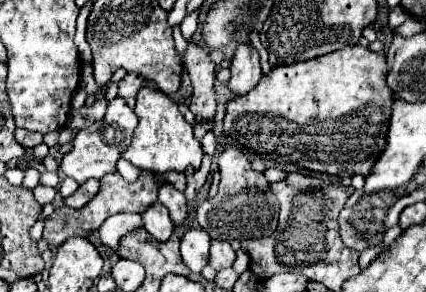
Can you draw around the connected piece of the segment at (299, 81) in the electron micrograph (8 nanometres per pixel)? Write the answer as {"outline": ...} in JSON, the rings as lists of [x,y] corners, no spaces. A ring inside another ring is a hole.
{"outline":[[[352,45],[352,47],[342,47],[340,51],[332,51],[332,55],[322,55],[320,59],[308,59],[308,63],[294,63],[294,65],[280,65],[280,67],[272,67],[270,73],[266,73],[260,83],[244,93],[238,95],[236,99],[226,103],[226,115],[224,115],[224,135],[236,139],[236,143],[246,149],[248,153],[260,157],[266,161],[266,165],[276,165],[276,167],[284,167],[284,165],[296,165],[302,169],[310,169],[310,171],[322,171],[334,177],[352,177],[354,173],[360,175],[368,175],[376,157],[382,153],[384,149],[384,139],[386,139],[386,131],[388,131],[388,119],[390,119],[390,109],[392,109],[392,91],[388,91],[386,85],[386,59],[382,53],[372,53],[368,47],[362,45]]]}

